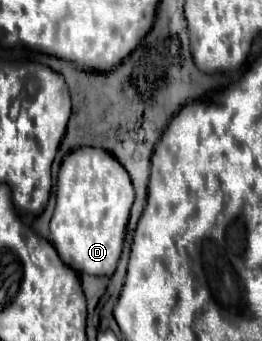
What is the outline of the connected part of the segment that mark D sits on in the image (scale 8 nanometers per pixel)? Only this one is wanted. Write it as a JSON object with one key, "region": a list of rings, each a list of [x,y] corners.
{"region":[[[78,148],[70,152],[56,180],[56,208],[50,220],[50,240],[64,264],[94,276],[112,276],[122,254],[124,232],[134,202],[128,172],[106,150]]]}

